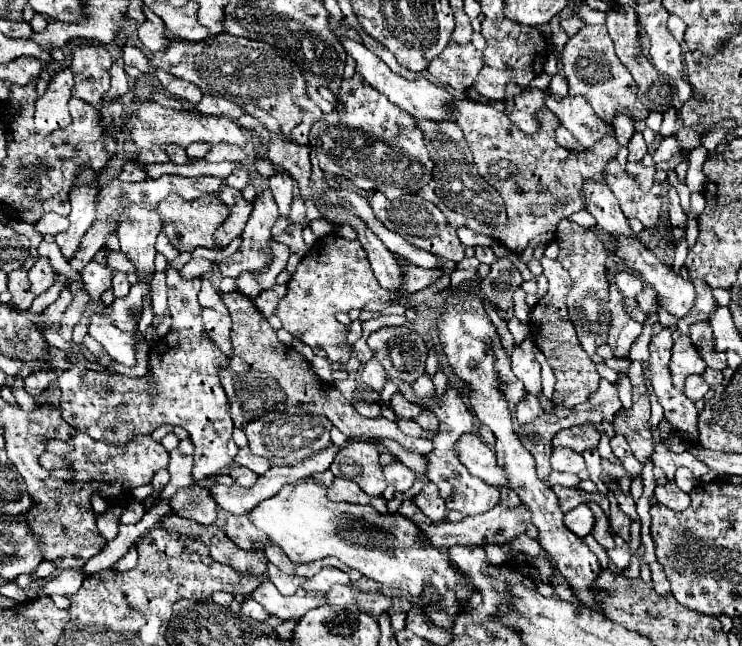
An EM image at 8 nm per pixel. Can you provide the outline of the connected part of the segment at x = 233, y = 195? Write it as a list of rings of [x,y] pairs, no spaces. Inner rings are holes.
[[[226,183],[218,191],[218,199],[226,201],[230,207],[230,217],[224,223],[224,229],[218,231],[218,243],[228,245],[232,239],[240,237],[240,233],[244,231],[244,225],[252,213],[252,203],[246,201],[238,189],[232,189]]]

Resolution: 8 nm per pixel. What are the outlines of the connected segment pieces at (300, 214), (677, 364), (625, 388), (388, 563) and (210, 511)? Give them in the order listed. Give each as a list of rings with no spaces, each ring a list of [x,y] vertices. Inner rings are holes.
[[[294,197],[292,209],[290,209],[290,219],[296,223],[302,223],[306,219],[306,203],[302,197]]]
[[[672,331],[674,347],[672,347],[672,359],[670,359],[670,373],[672,383],[676,389],[684,391],[684,381],[692,373],[704,373],[706,363],[696,353],[694,345],[690,343],[688,335],[682,335],[678,331]]]
[[[620,375],[618,391],[620,391],[620,401],[622,401],[624,409],[630,409],[632,407],[632,383],[630,383],[628,375]]]
[[[312,477],[300,483],[288,483],[274,497],[258,503],[250,511],[250,521],[264,531],[272,543],[282,547],[294,563],[308,563],[328,555],[338,557],[344,565],[360,569],[364,577],[380,583],[386,597],[404,597],[422,607],[436,603],[430,587],[432,573],[446,577],[448,587],[458,595],[462,607],[472,593],[470,579],[454,571],[446,555],[418,541],[418,527],[414,521],[402,515],[382,515],[370,505],[330,501],[328,487]]]
[[[194,485],[192,489],[178,491],[172,497],[170,507],[178,517],[192,519],[204,527],[208,527],[216,521],[216,503],[210,499],[208,491],[198,485]]]

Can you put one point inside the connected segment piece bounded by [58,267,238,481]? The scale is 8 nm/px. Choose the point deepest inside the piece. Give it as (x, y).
(184, 365)

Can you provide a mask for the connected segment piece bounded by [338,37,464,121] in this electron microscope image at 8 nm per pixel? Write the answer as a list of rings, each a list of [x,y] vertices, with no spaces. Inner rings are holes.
[[[338,37],[340,45],[344,47],[344,53],[348,57],[352,57],[356,61],[356,73],[362,75],[362,79],[372,85],[376,91],[384,93],[392,103],[396,103],[398,107],[402,107],[406,113],[410,113],[412,117],[418,117],[418,119],[434,119],[434,121],[442,121],[442,119],[450,119],[450,115],[444,111],[444,105],[452,103],[454,99],[462,99],[464,93],[458,93],[458,91],[446,91],[444,87],[438,87],[434,83],[430,83],[428,79],[418,79],[418,81],[408,81],[396,73],[392,73],[388,69],[388,65],[378,59],[364,43],[360,41],[354,41],[354,39],[348,39],[348,37]]]

